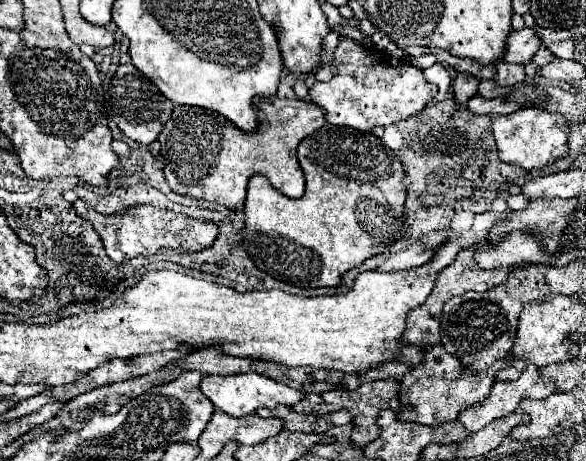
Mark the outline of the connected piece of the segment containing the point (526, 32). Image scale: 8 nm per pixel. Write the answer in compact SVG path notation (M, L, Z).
M525 27L521 31L513 31L507 39L507 51L503 59L509 63L529 63L539 47L541 39L535 33L535 29Z

